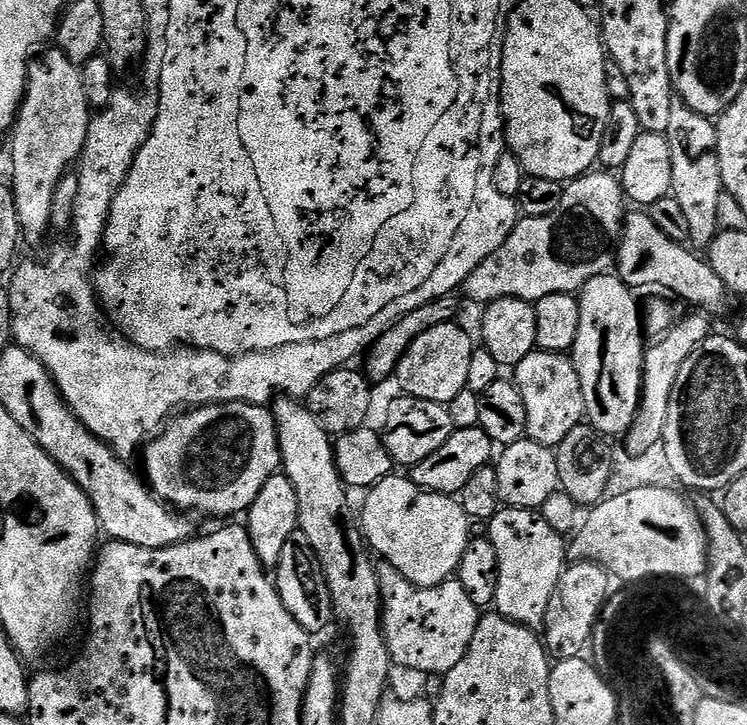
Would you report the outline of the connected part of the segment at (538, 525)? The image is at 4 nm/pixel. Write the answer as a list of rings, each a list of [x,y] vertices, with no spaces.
[[[501,507],[493,520],[487,521],[486,535],[498,554],[498,594],[495,611],[533,630],[543,629],[550,598],[566,567],[566,540],[531,508]]]

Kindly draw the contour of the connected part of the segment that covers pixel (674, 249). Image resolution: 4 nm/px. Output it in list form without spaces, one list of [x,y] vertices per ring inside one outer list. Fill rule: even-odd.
[[[629,211],[624,217],[624,227],[620,229],[620,239],[616,249],[614,268],[620,279],[633,290],[639,290],[639,288],[663,289],[677,301],[685,300],[686,303],[692,304],[688,306],[696,310],[703,310],[713,318],[726,315],[728,299],[730,299],[728,287],[722,282],[722,278],[718,278],[718,274],[714,274],[707,259],[693,251],[687,243],[679,244],[674,242],[674,238],[666,238],[666,234],[662,234],[662,230],[658,230],[658,226],[654,226],[647,211],[632,211]]]

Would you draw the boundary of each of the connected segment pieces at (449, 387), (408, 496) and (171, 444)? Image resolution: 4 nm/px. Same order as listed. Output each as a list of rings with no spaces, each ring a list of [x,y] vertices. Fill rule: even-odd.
[[[459,323],[439,324],[414,338],[414,342],[400,359],[396,368],[395,383],[400,383],[399,391],[405,396],[422,398],[426,402],[448,405],[458,394],[466,391],[466,374],[470,374],[470,358],[474,343],[459,328]]]
[[[398,474],[388,475],[384,480],[378,481],[367,489],[366,495],[368,497],[364,500],[362,531],[369,549],[377,557],[380,555],[381,561],[392,564],[411,584],[420,588],[433,588],[457,575],[462,562],[462,550],[466,550],[470,539],[470,521],[459,499],[419,488],[407,475]]]
[[[219,403],[206,404],[204,407],[195,407],[185,411],[183,414],[177,415],[175,418],[169,419],[164,425],[162,431],[155,438],[149,440],[142,448],[144,454],[144,472],[143,479],[149,488],[160,500],[176,510],[183,510],[185,513],[195,513],[195,508],[204,516],[228,516],[224,518],[236,518],[239,514],[247,513],[251,508],[254,498],[258,498],[258,494],[262,490],[262,486],[266,486],[266,482],[270,477],[277,475],[281,471],[280,463],[280,443],[276,437],[276,420],[272,416],[271,411],[267,407],[259,404],[246,403]]]

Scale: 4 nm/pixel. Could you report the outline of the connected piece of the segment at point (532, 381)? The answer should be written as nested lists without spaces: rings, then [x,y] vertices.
[[[535,351],[515,365],[514,383],[526,402],[527,439],[555,449],[585,419],[582,386],[571,359],[562,352]]]

